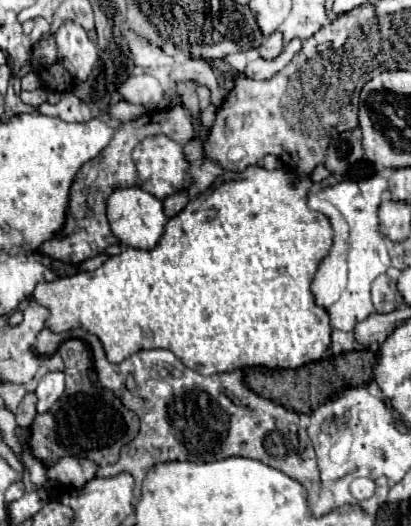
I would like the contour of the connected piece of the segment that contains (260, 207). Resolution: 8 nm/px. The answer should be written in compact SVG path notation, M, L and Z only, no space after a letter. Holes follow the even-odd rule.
M249 166L245 168L241 174L237 172L227 172L227 178L235 178L235 180L227 180L221 182L219 186L199 194L195 200L189 200L189 204L177 214L173 216L167 226L165 232L159 240L159 244L153 250L139 250L139 248L123 248L123 252L119 256L111 256L101 268L97 268L95 272L79 272L67 278L59 278L55 282L43 282L37 284L37 290L33 292L33 298L45 306L51 316L47 320L47 328L55 334L59 332L67 332L71 330L71 324L77 324L79 328L95 334L101 344L103 350L107 354L107 360L117 364L123 362L125 358L129 358L131 354L137 354L139 350L149 350L149 348L167 348L171 350L185 366L189 366L191 370L197 370L199 374L211 376L211 374L223 374L223 372L235 372L241 370L245 366L263 366L263 368L301 368L309 362L321 360L325 356L325 352L329 350L331 344L331 326L329 326L329 316L325 310L321 310L315 302L313 302L313 294L311 294L311 280L313 274L317 272L317 266L321 264L321 258L325 258L333 246L333 228L327 222L327 216L321 212L313 212L307 208L307 192L309 192L309 184L311 180L299 180L297 186L291 186L291 178L287 172L283 170L265 170L261 166ZM211 210L211 220L207 222L205 212Z

